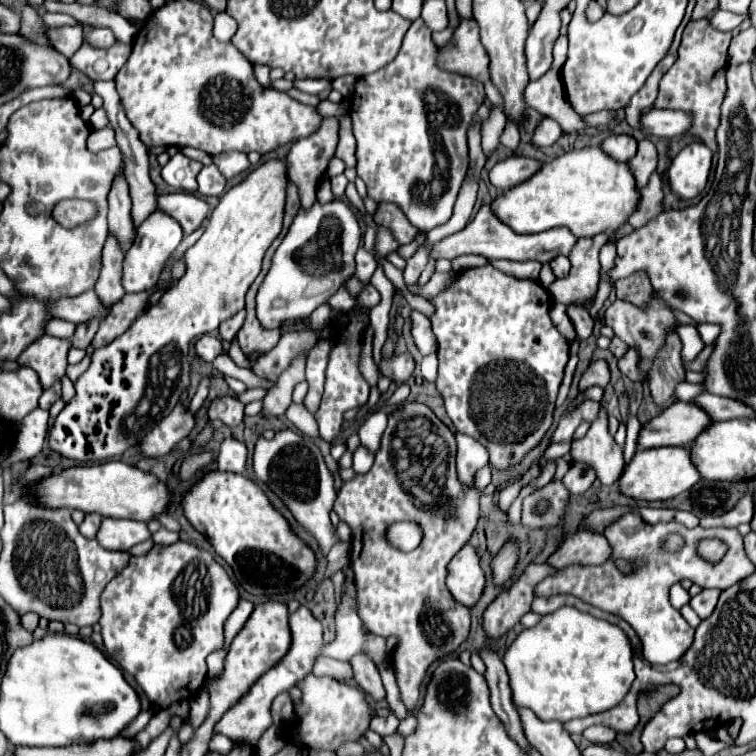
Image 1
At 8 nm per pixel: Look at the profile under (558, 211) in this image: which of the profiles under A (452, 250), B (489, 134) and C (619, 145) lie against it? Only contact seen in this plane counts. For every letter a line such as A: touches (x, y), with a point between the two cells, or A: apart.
A: touches (529, 233)
B: apart
C: touches (610, 156)

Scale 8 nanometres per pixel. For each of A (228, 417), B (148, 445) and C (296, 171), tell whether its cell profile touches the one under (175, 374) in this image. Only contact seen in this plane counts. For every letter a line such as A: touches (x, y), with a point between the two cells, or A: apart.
A: apart
B: touches (156, 423)
C: touches (287, 170)

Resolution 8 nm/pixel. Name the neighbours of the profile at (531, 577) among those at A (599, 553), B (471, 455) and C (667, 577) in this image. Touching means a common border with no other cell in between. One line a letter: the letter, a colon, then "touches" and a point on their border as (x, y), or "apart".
A: touches (552, 565)
B: apart
C: touches (541, 582)

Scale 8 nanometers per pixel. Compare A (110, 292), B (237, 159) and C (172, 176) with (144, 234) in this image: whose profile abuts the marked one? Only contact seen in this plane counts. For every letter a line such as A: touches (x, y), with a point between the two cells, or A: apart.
A: touches (121, 274)
B: apart
C: apart

